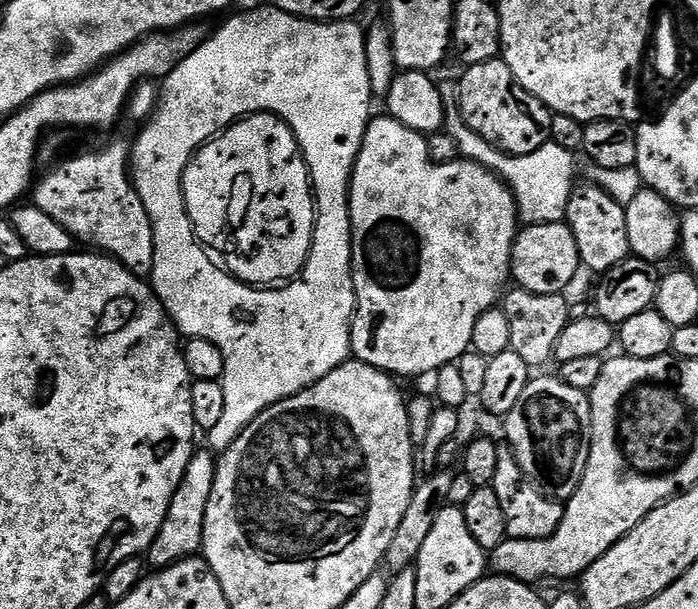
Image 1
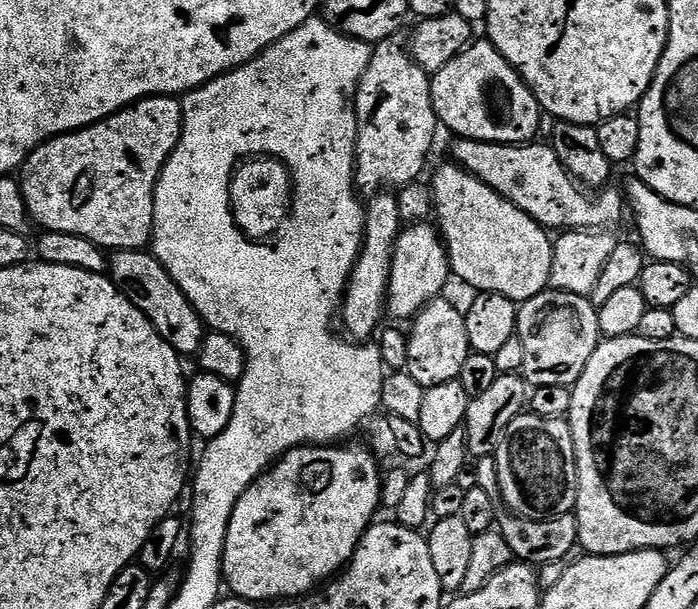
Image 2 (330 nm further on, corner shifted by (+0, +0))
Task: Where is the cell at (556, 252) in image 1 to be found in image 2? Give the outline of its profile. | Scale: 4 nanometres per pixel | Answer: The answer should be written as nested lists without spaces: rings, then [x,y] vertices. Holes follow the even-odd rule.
[[[447,162],[430,179],[434,220],[448,250],[448,266],[453,277],[476,288],[477,293],[497,292],[506,298],[523,302],[534,298],[551,285],[553,237],[537,220],[530,218],[518,206],[502,198],[490,186],[464,171],[459,164]]]

